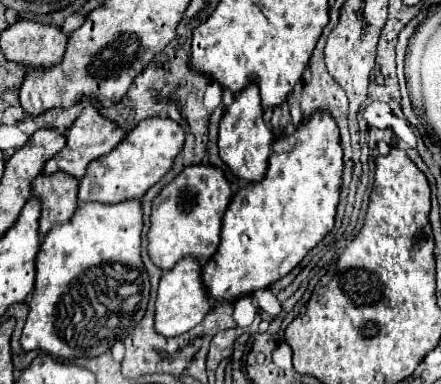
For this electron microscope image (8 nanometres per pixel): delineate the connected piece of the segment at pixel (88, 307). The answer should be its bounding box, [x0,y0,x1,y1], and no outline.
[20,201,150,359]

